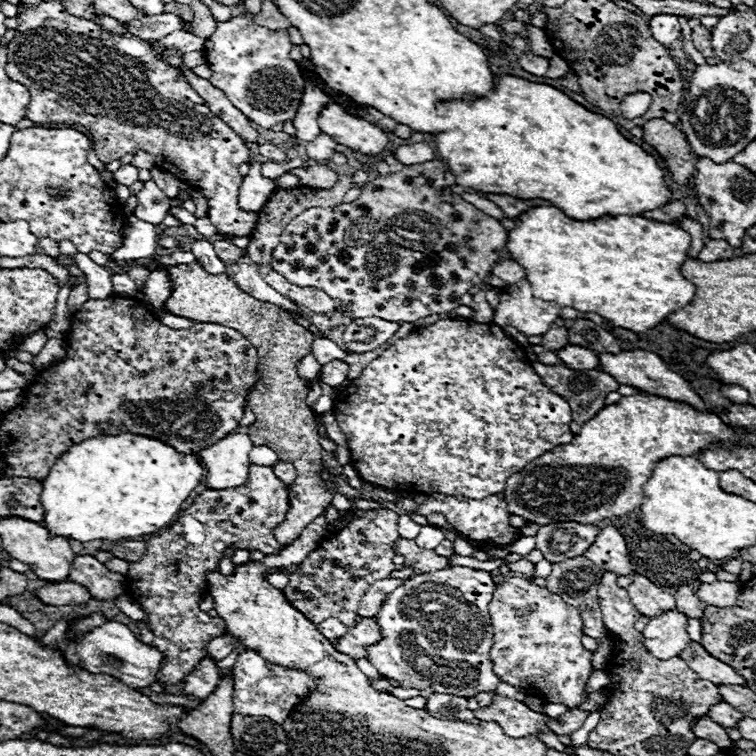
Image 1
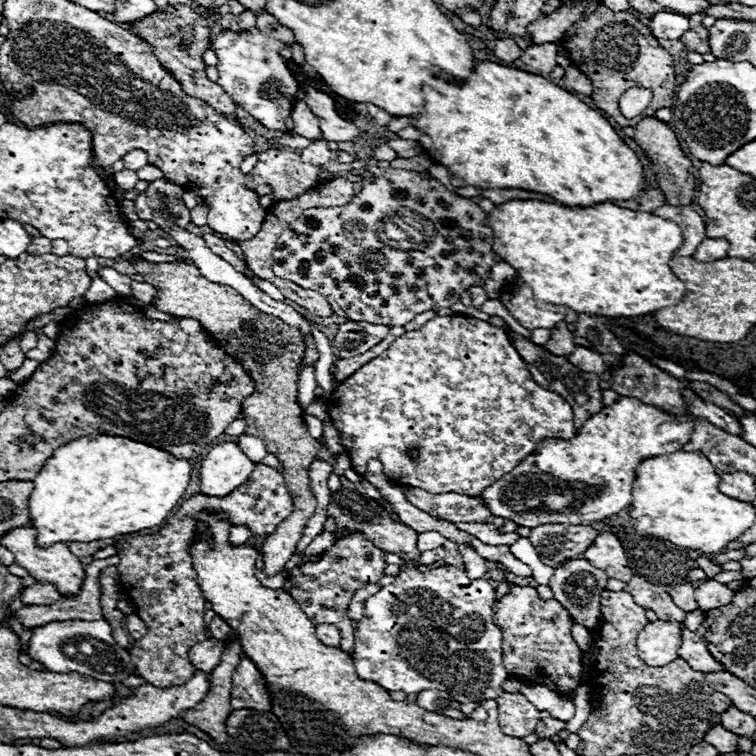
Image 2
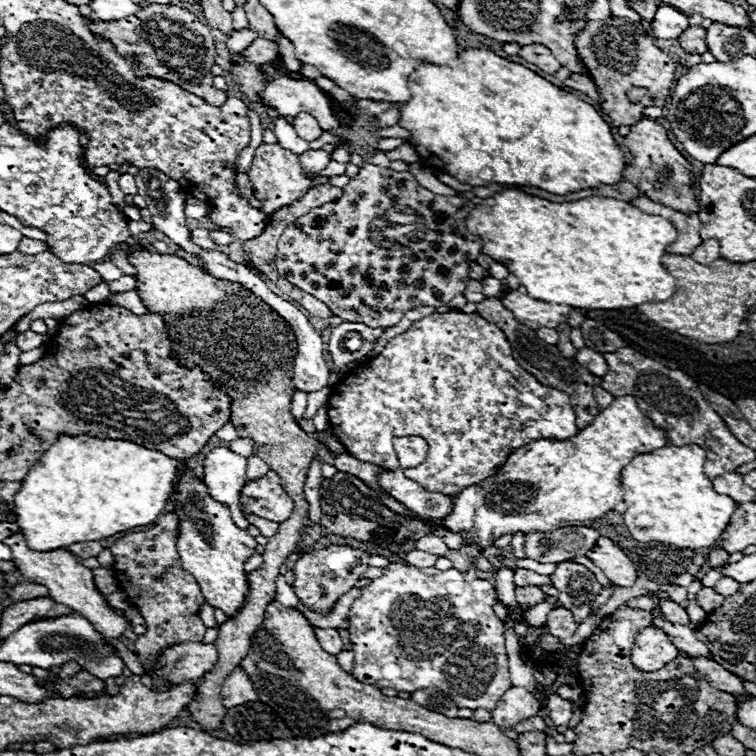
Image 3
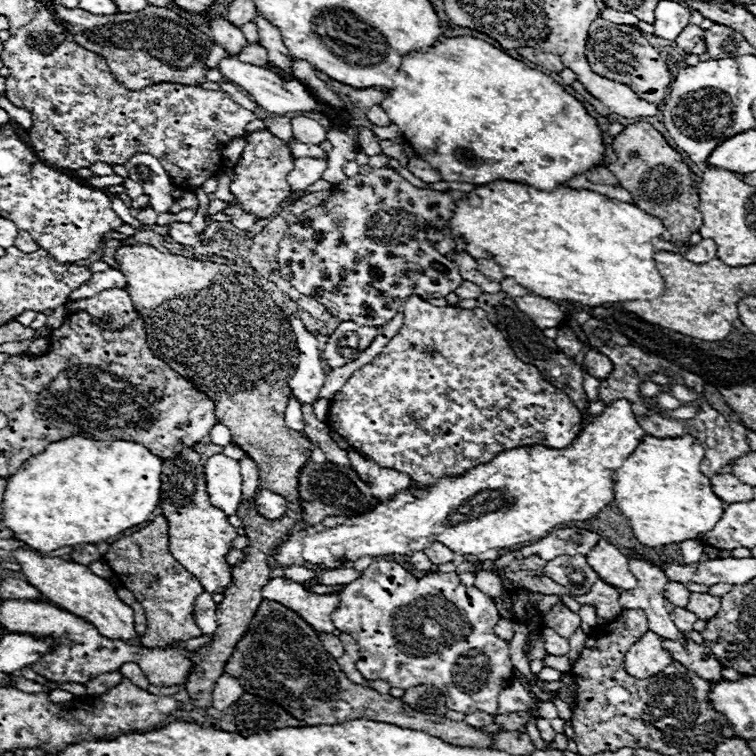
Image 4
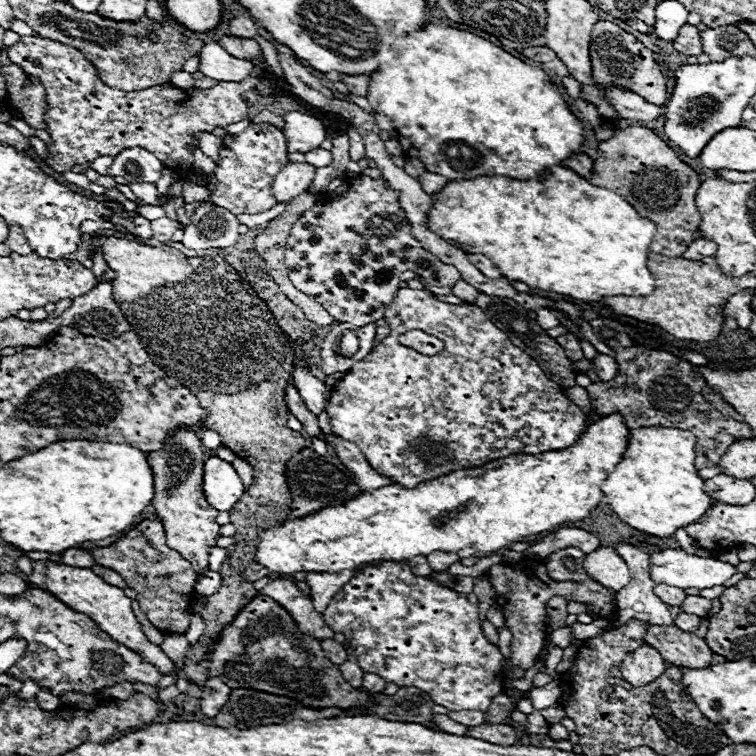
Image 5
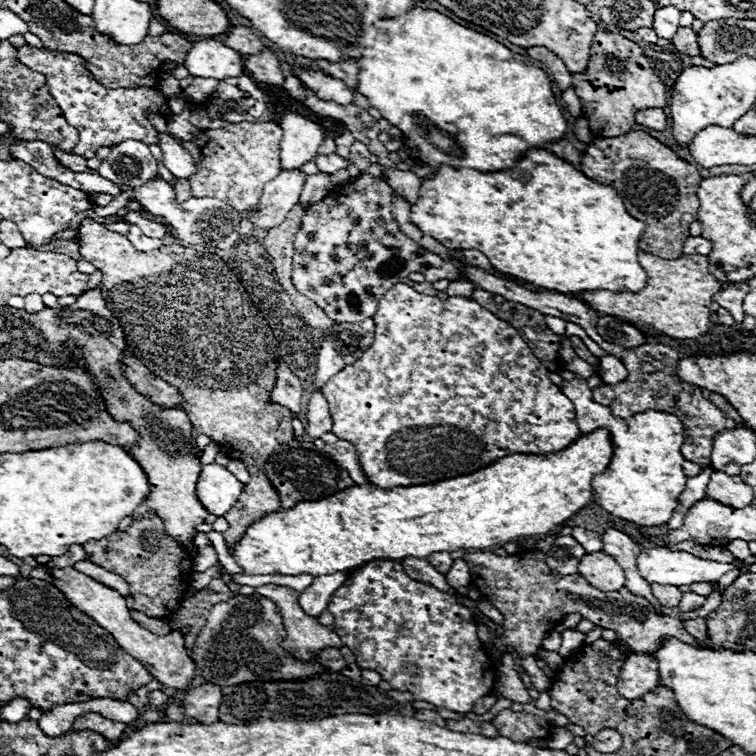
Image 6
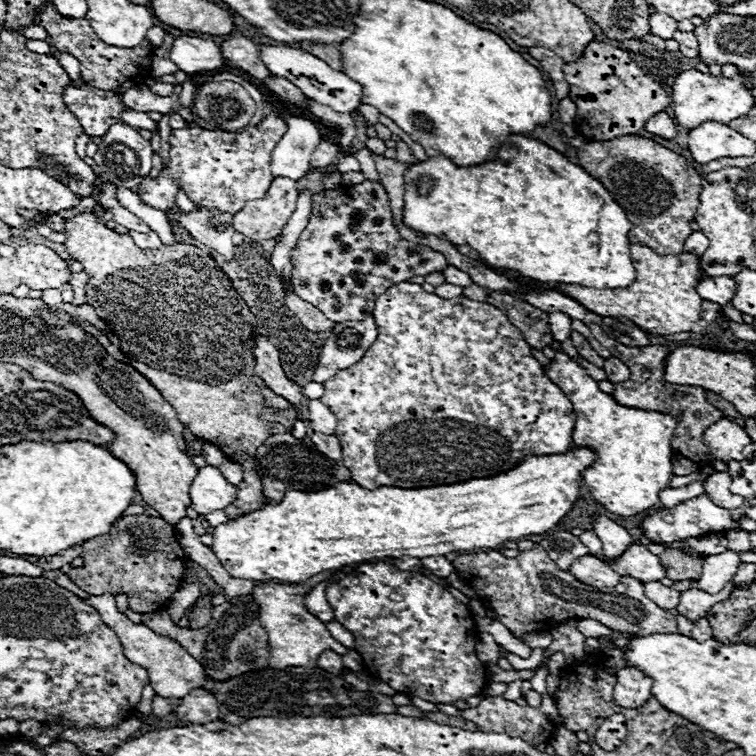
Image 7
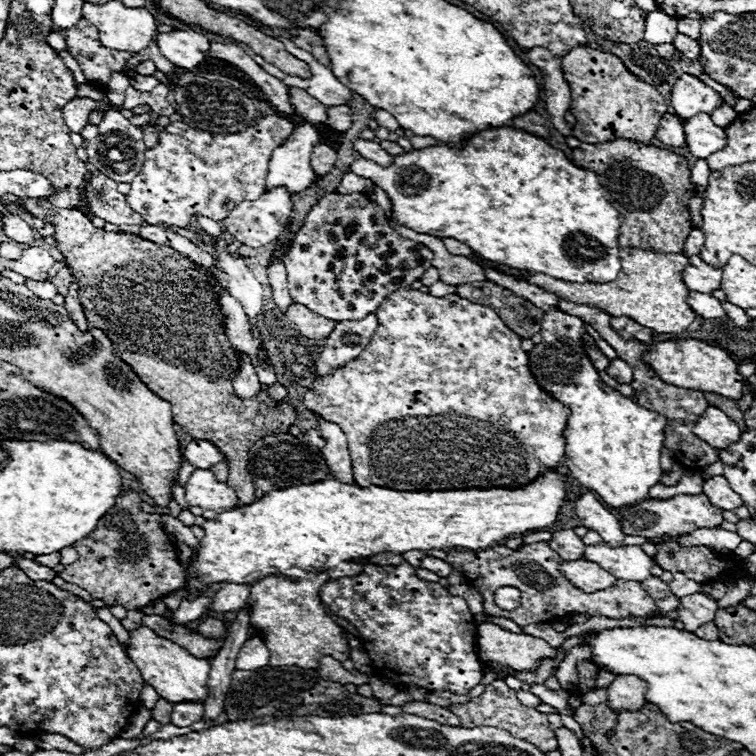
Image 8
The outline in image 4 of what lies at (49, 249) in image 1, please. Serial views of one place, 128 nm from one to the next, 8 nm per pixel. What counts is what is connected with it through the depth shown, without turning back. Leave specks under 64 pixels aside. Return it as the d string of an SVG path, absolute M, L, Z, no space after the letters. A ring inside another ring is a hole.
M20 230L18 232L18 236L16 236L16 240L14 240L14 246L18 248L18 250L22 250L22 252L26 252L26 254L30 254L30 252L36 252L38 250L38 244L32 240L32 236L28 234L28 232L24 232L24 230Z

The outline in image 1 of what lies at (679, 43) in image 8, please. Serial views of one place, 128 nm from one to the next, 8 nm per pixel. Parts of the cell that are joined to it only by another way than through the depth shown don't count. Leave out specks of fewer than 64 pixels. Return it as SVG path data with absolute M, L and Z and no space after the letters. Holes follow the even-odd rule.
M702 24L692 30L692 42L694 42L694 48L696 48L704 58L714 56L714 50L712 50L712 46L710 46L710 30L704 28Z

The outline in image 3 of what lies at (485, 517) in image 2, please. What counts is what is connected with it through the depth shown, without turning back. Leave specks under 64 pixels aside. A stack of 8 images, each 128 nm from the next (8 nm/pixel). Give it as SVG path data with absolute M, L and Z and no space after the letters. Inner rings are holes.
M380 472L378 484L386 494L390 494L394 500L404 504L408 510L428 516L428 518L442 518L450 512L452 500L446 494L438 492L426 492L420 484L414 484L414 480L402 476L402 472Z

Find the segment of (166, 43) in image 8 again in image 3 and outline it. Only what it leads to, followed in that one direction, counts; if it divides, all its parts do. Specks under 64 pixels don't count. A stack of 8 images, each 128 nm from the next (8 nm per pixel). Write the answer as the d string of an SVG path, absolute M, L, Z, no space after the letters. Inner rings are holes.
M276 76L264 86L262 100L276 108L282 116L296 116L300 112L308 112L318 120L322 130L332 132L340 126L338 120L332 116L330 98L310 80Z

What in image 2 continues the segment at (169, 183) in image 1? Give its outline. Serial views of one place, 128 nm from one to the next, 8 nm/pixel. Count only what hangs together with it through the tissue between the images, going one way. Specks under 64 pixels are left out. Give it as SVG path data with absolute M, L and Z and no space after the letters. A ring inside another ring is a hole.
M144 166L144 168L136 170L136 174L138 174L140 180L146 180L146 182L152 182L156 178L164 178L164 174L158 168L154 168L154 166Z

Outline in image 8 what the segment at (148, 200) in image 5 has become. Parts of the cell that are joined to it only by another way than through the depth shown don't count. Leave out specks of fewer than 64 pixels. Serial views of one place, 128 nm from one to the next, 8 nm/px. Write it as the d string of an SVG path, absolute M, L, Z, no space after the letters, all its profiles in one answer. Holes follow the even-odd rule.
M220 236L214 238L214 242L216 242L214 248L218 252L220 268L224 270L226 280L228 280L226 288L240 302L240 306L244 308L252 332L258 334L260 340L264 342L262 332L260 332L258 322L256 322L256 318L262 314L262 284L254 278L254 274L246 268L246 264L242 260L230 258L230 252L226 250L228 244L224 244L224 240Z

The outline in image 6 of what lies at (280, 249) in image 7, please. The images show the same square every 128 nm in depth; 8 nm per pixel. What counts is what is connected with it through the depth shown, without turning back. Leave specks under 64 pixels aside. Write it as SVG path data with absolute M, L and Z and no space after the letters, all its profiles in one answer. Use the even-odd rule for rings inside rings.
M319 172L306 176L306 184L304 184L302 194L300 194L300 204L304 208L308 208L310 204L322 200L322 196L326 196L330 192L330 188L332 188L332 184L330 184L329 174Z

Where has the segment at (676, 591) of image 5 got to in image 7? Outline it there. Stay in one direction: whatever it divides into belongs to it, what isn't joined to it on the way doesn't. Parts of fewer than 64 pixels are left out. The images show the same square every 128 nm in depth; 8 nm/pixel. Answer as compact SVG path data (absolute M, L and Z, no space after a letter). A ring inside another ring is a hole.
M648 582L644 584L646 588L646 596L650 596L650 600L654 600L660 608L676 608L678 602L680 602L680 592L664 586L662 582Z

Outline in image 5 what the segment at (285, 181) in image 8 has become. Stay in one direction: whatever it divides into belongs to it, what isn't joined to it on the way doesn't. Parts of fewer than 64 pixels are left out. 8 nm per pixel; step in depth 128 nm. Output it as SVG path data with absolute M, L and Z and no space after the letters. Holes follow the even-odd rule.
M288 112L284 116L284 136L288 152L306 154L314 148L320 148L326 138L326 128L314 116L302 112Z

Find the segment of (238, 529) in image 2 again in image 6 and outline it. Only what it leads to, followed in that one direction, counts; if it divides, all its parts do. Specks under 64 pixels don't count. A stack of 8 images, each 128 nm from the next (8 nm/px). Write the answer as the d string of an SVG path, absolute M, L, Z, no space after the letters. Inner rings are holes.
M212 462L202 468L196 492L198 500L210 514L224 516L226 510L242 494L242 482L238 482L236 476L228 472L224 466Z

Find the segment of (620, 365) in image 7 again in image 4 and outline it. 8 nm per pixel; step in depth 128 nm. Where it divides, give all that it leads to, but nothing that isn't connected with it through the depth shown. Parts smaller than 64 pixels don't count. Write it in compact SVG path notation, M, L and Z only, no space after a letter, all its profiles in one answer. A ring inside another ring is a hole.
M588 350L588 352L586 352L584 370L586 370L588 374L592 374L594 378L604 380L606 376L610 376L612 368L614 368L612 362L610 362L606 356L602 356L600 352L596 352L596 350Z

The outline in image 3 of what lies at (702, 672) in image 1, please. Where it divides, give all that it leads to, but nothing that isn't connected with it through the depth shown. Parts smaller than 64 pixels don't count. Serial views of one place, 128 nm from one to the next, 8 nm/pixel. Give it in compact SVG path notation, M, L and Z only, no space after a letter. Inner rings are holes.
M648 594L648 598L652 600L654 604L654 610L652 610L652 626L654 628L660 628L666 632L666 636L670 636L670 642L676 644L676 648L688 656L710 656L710 650L706 648L704 642L700 642L696 638L696 630L694 628L686 628L686 626L680 626L680 624L670 624L666 618L662 618L662 612L660 612L660 600L656 594Z

